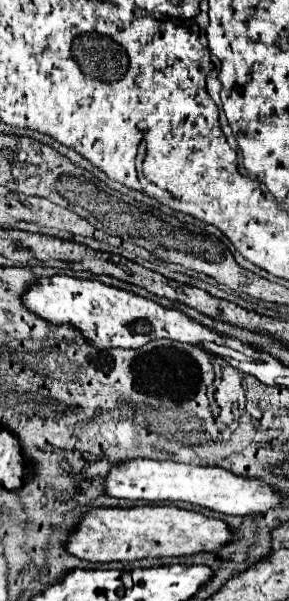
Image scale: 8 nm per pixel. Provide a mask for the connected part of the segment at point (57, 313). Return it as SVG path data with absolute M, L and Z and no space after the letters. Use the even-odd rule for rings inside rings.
M69 276L41 278L39 282L35 282L35 286L29 286L29 290L23 294L23 302L31 312L39 314L41 318L45 318L53 324L63 324L63 322L73 324L75 328L79 328L83 332L83 336L89 342L95 342L101 348L133 348L133 350L137 350L151 340L171 338L177 342L191 342L197 346L203 346L207 342L225 344L225 346L231 346L233 350L243 352L245 356L249 356L253 360L267 362L271 356L263 350L257 350L251 344L245 344L227 334L219 334L219 332L195 322L181 310L163 308L161 304L157 304L149 298L143 298L139 294L133 294L133 292L127 292L121 288L107 286L97 280L77 280L77 278L69 278ZM137 320L147 322L151 326L151 330L147 334L133 333L133 324Z

